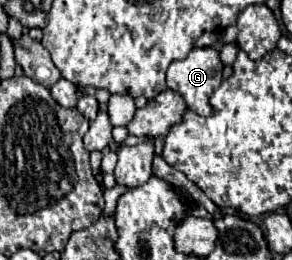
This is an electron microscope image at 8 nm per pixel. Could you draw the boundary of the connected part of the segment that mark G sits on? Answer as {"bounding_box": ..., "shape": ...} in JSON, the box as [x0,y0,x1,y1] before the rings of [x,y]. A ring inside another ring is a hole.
{"bounding_box":[166,47,222,115],"shape":[[[212,47],[192,49],[186,59],[172,61],[166,73],[170,89],[178,89],[190,111],[210,115],[208,99],[222,83],[220,55]]]}

